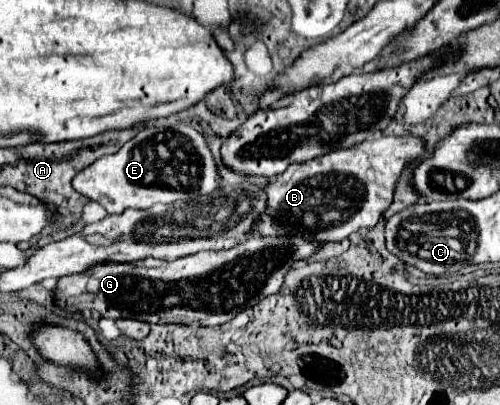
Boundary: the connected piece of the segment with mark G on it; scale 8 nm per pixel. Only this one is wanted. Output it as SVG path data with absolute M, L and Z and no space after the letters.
M253 236L221 252L197 252L165 262L145 258L137 262L97 264L77 276L59 278L57 304L71 312L97 310L103 318L135 318L149 324L199 324L219 326L241 310L277 294L291 264L315 254L323 244L301 236Z

